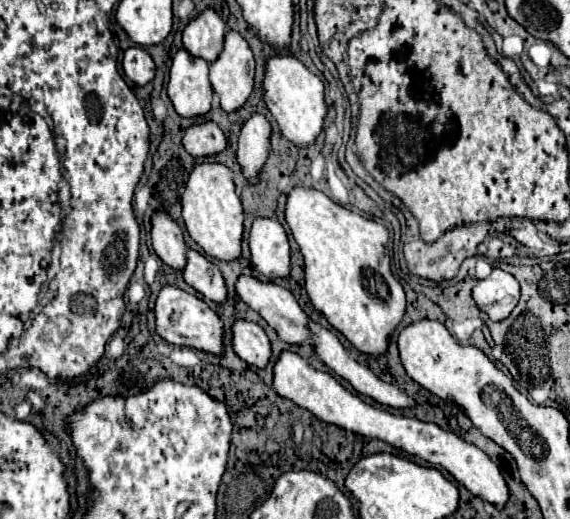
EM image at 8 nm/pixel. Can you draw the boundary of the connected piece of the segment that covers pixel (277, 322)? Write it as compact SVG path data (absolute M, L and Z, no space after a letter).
M239 275L237 277L237 283L235 283L235 291L237 291L239 299L243 303L247 303L251 309L255 309L267 321L267 325L271 325L277 331L277 335L283 341L287 341L291 345L299 345L305 339L313 339L313 335L307 329L307 321L309 319L301 311L297 299L291 295L289 289L285 289L285 287L273 283L273 281L261 281L261 279L251 277L251 275Z

